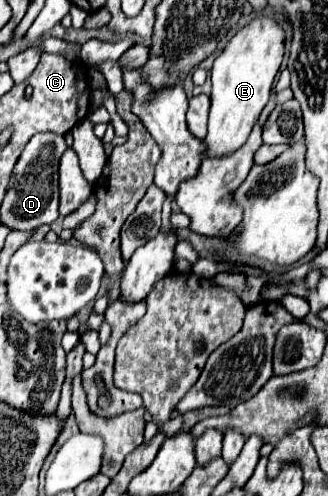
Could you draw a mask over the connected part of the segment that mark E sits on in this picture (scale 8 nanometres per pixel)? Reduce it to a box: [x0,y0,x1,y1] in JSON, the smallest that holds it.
[203,17,285,157]

